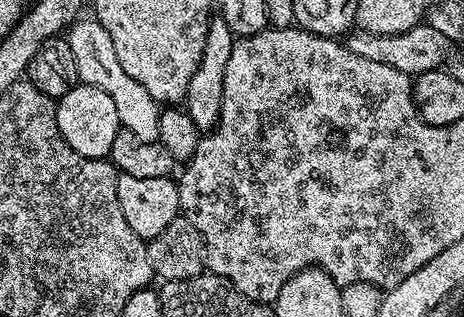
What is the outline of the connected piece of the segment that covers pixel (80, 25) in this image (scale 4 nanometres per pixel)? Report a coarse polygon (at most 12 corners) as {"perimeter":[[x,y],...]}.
{"perimeter":[[95,18],[66,32],[79,83],[114,98],[121,128],[159,141],[161,105]]}

